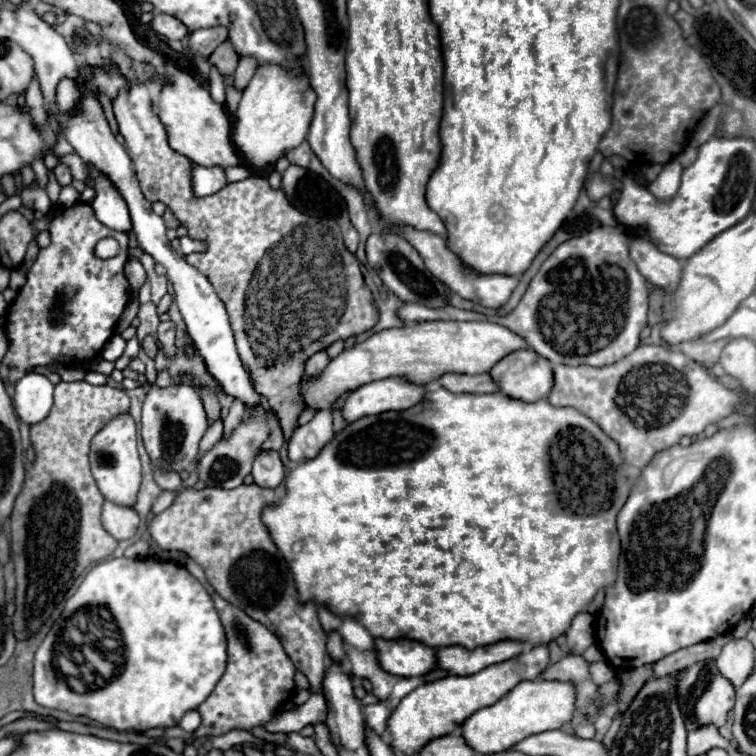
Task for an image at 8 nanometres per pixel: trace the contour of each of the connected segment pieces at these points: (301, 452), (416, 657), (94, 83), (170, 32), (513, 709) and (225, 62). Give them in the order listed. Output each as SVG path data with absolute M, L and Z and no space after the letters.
M319 410L315 418L299 426L289 442L289 458L295 464L315 458L327 442L333 438L333 424L331 424L331 410Z
M375 640L379 666L395 676L423 676L435 668L435 650L415 640Z
M91 68L91 72L93 72L93 80L87 80L85 88L91 90L93 94L99 90L99 92L103 92L105 96L113 98L113 96L119 92L119 88L125 86L123 76L121 76L115 68L113 68L111 72L103 72L103 70Z
M155 14L153 22L151 22L151 30L169 40L183 40L187 36L187 28L179 20L175 20L173 16L167 16L167 14Z
M531 680L519 682L511 692L507 692L493 706L485 706L469 716L461 724L461 736L469 748L477 754L495 754L505 752L511 744L523 740L523 736L539 734L545 730L559 730L569 724L575 714L575 688L571 684L553 682L553 680Z
M223 42L207 60L209 60L209 66L215 66L223 76L231 76L239 62L239 58L235 56L229 42Z

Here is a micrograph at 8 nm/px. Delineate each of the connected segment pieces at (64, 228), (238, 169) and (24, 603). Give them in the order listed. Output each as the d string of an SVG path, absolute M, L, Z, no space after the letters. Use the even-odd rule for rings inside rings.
M79 202L79 204L71 206L71 208L65 208L65 210L61 210L59 214L55 214L55 218L53 218L51 224L49 224L49 234L51 234L51 244L49 244L47 248L41 248L41 250L39 250L35 264L33 264L33 266L29 268L29 272L27 272L27 282L25 282L25 286L19 290L15 302L9 306L9 312L7 312L7 326L5 326L5 330L7 330L7 338L9 338L9 350L7 350L5 358L3 358L3 362L9 364L9 366L13 366L13 368L19 368L19 370L23 370L23 372L31 372L33 368L37 368L37 366L47 366L47 364L51 364L51 362L59 362L59 364L63 364L63 366L83 366L83 364L87 364L89 360L97 358L97 354L103 350L103 346L107 344L107 340L115 334L115 328L113 328L113 326L117 324L119 316L123 314L123 310L125 310L125 306L127 306L127 302L129 302L129 298L131 298L131 296L129 296L129 282L127 282L125 272L123 272L123 268L125 268L125 264L127 264L127 258L129 258L129 256L127 256L127 234L117 230L117 236L113 236L115 230L107 228L105 224L101 224L101 222L97 220L97 216L95 216L91 204ZM107 236L113 236L113 238L119 242L121 250L119 250L119 254L117 254L115 258L111 258L111 260L99 260L99 258L95 258L93 250L95 250L95 244L97 244L101 238L107 238Z
M241 164L241 166L227 166L227 168L223 168L223 172L225 172L229 184L231 184L231 182L245 180L245 178L251 176L251 168L247 168L247 166L243 166L243 164Z
M57 382L55 384L55 404L51 414L31 426L31 442L35 446L35 462L25 468L25 484L15 500L15 508L11 514L11 552L17 576L17 610L13 616L13 628L17 640L23 640L35 634L43 622L51 616L53 608L63 600L65 592L71 588L73 580L93 562L99 562L113 554L117 540L105 532L99 520L103 494L99 492L91 470L89 470L89 442L99 428L111 416L123 414L129 410L129 396L125 390L119 390L111 384L91 386L87 382Z

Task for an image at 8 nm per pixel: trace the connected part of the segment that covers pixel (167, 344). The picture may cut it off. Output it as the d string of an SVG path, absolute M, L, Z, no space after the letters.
M171 320L169 322L161 322L159 330L157 330L157 336L159 336L159 344L161 344L161 350L165 352L165 356L175 356L175 352L177 352L175 324Z

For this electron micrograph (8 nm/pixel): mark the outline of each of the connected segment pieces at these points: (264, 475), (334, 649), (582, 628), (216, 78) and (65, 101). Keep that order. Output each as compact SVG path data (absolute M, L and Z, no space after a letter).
M259 452L253 462L253 480L261 488L277 488L285 478L285 468L277 452Z
M335 630L329 632L329 638L327 638L327 654L335 662L343 660L343 638Z
M587 612L575 616L571 628L567 630L567 648L571 654L583 654L595 642L593 622L595 622L595 616Z
M215 68L211 70L211 86L209 86L209 94L215 102L225 104L225 84L223 84L223 76L219 72L215 72Z
M61 80L59 88L57 88L57 104L63 112L73 110L79 102L81 96L81 88L73 82L73 80Z

